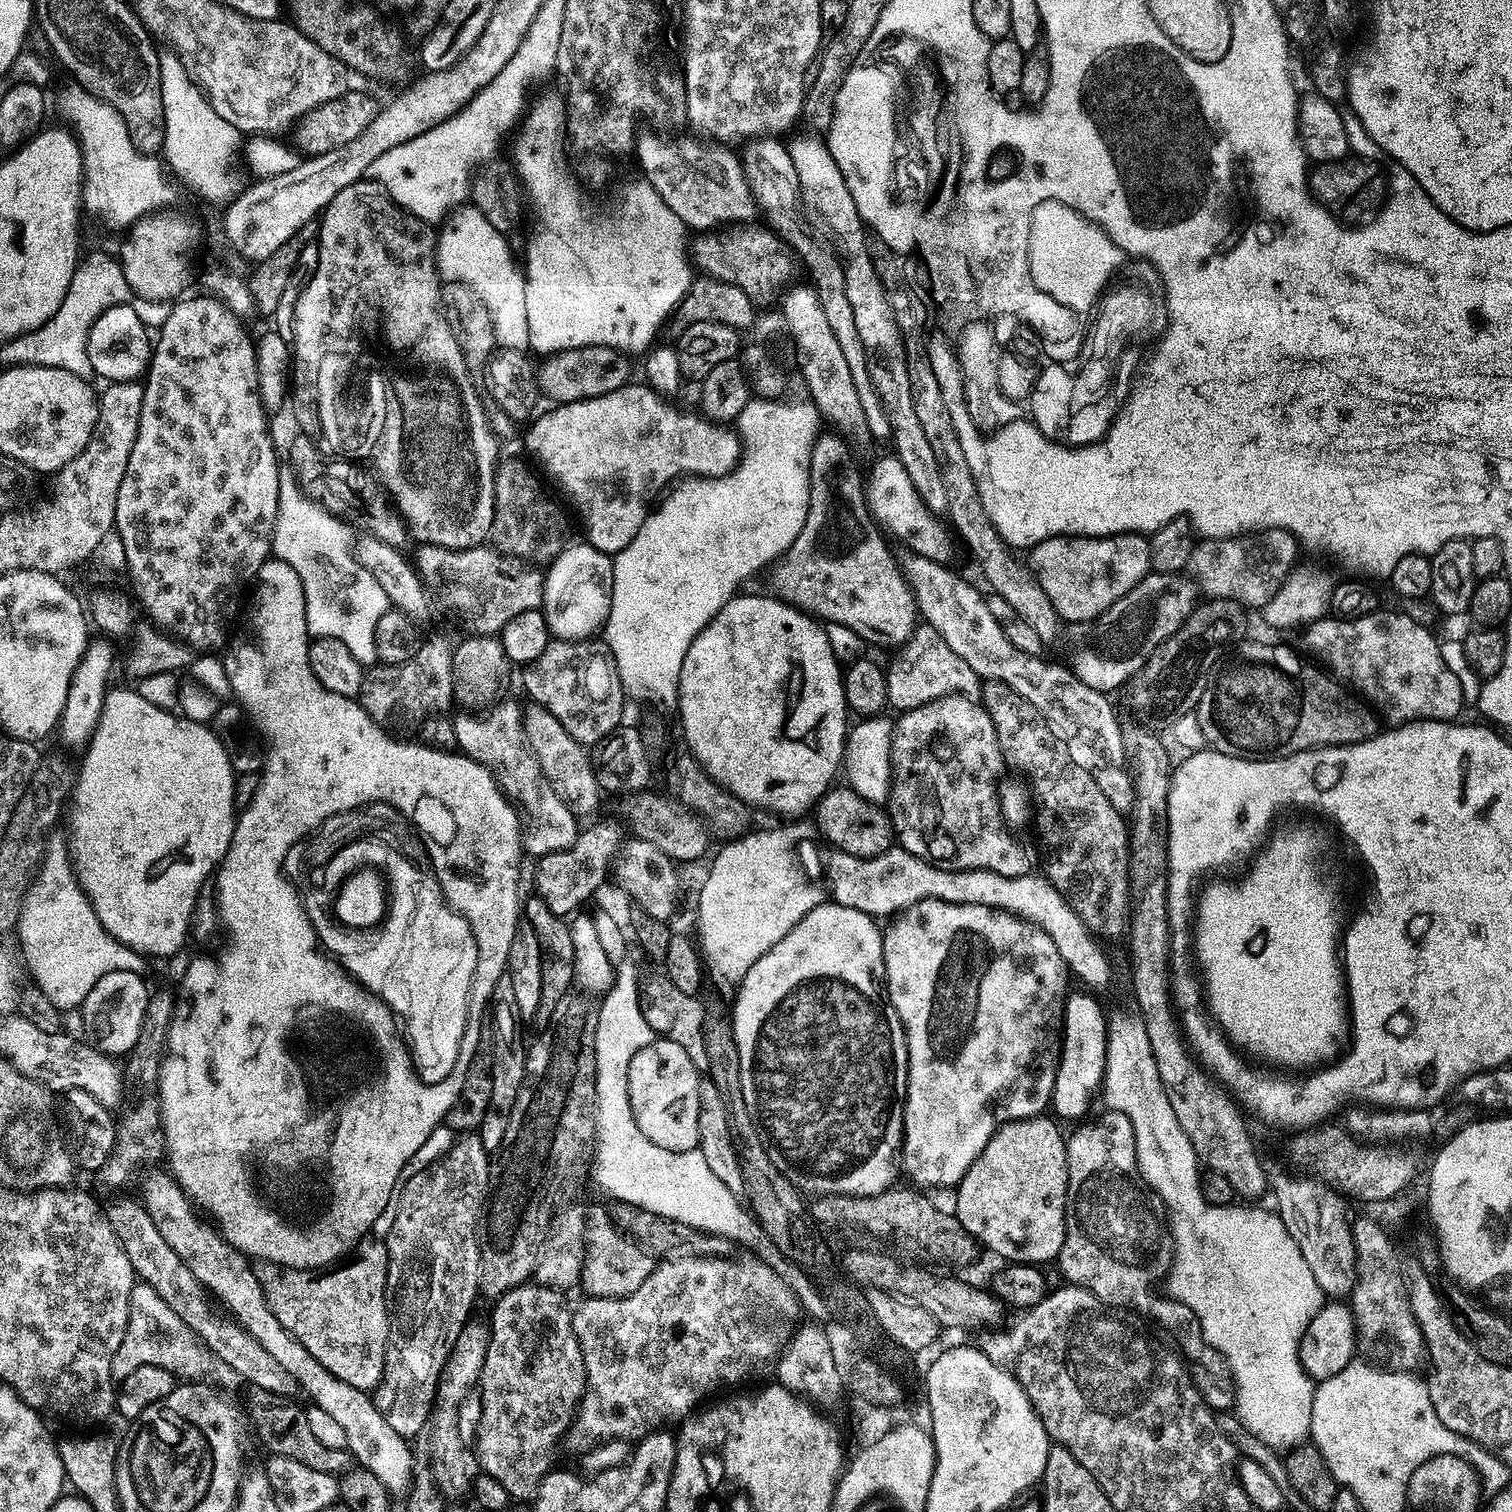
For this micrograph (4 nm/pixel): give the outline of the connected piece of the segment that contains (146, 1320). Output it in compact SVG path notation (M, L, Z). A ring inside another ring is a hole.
M133 1283L128 1303L126 1334L112 1363L113 1381L124 1380L126 1374L134 1374L138 1366L162 1366L162 1370L170 1370L177 1378L185 1376L192 1380L207 1370L208 1360L210 1361L209 1353L202 1350L195 1337L181 1324L178 1316L158 1296L156 1290L149 1283Z

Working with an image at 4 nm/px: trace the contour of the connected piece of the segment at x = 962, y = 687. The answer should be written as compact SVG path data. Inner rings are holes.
M924 622L913 628L912 635L905 644L899 645L897 652L900 653L886 664L888 702L893 709L897 708L897 713L909 712L943 696L959 694L976 698L981 695L980 677L946 644L934 626Z

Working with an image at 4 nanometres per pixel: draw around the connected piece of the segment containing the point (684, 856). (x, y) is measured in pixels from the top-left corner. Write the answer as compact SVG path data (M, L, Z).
M641 790L639 792L629 792L621 795L620 800L620 816L619 819L626 825L633 837L637 840L645 840L654 846L658 846L658 850L662 850L662 854L666 854L673 862L681 862L680 860L696 860L708 848L709 829L706 827L703 819L699 815L693 814L691 811L684 810L680 813L670 801L664 796L659 796L653 790Z

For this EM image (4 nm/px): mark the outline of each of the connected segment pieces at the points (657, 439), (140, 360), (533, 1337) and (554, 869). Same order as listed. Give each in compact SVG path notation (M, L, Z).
M629 382L598 398L549 407L549 412L541 411L527 425L528 433L524 436L525 446L544 463L545 470L577 500L576 508L588 531L587 543L609 554L623 550L634 538L634 534L638 534L654 501L681 475L679 472L683 470L687 460L689 473L724 476L732 471L742 455L742 441L731 427L721 426L700 414L689 418L687 440L684 428L680 425L679 414L668 405L671 403L665 402L643 383L640 384Z
M127 302L107 308L92 324L88 332L88 357L92 371L98 377L105 376L108 382L136 382L147 373L152 363L154 344L148 340L148 332L140 316Z
M525 1282L519 1288L512 1288L505 1292L503 1296L495 1301L496 1309L492 1312L492 1337L488 1340L488 1348L483 1349L484 1365L481 1368L480 1379L478 1381L478 1392L482 1398L478 1405L478 1412L485 1415L484 1424L486 1430L481 1433L481 1443L484 1451L481 1453L483 1459L479 1463L479 1467L486 1475L490 1475L497 1479L498 1482L505 1487L509 1497L524 1496L533 1491L536 1485L540 1483L542 1477L549 1471L548 1451L555 1446L556 1442L571 1427L571 1422L575 1412L580 1404L581 1397L584 1396L584 1359L582 1358L582 1350L576 1341L576 1335L572 1329L572 1312L570 1308L564 1305L564 1300L559 1291L554 1288L547 1287L539 1282Z
M592 824L585 832L583 829L566 850L551 852L535 861L536 873L532 876L536 883L535 895L553 917L568 918L577 910L583 909L580 907L595 897L598 886L609 879L610 867L622 842L621 825L616 824Z

